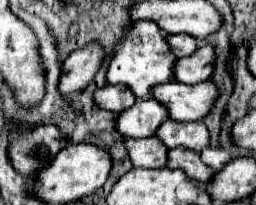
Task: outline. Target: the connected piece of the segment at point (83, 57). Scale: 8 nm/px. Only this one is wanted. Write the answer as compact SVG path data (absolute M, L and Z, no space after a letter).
M86 45L70 53L70 57L62 63L62 73L58 81L60 97L70 97L72 93L86 89L86 85L94 79L102 57L104 51L100 45Z

